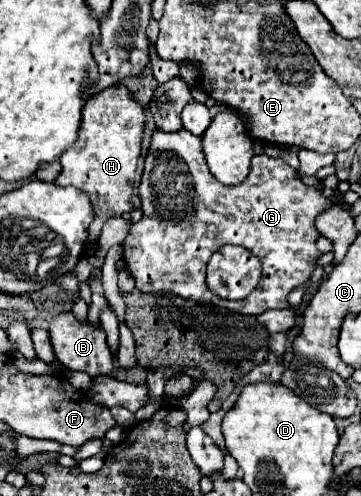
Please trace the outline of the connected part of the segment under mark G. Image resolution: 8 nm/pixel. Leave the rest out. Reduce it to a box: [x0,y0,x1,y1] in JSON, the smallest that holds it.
[122,129,334,315]

